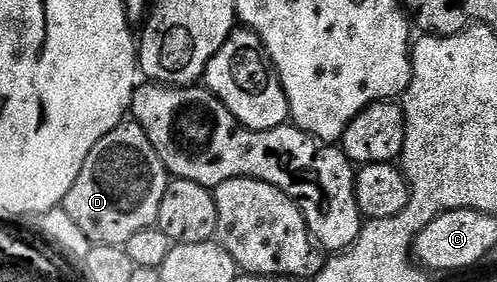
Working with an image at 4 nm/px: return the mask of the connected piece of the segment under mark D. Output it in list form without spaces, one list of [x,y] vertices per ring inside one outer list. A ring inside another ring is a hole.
[[[125,120],[112,129],[86,156],[74,188],[65,196],[62,209],[70,212],[70,220],[86,232],[97,246],[123,246],[130,236],[156,226],[158,208],[170,181],[168,169],[162,164],[150,136],[134,120]]]

